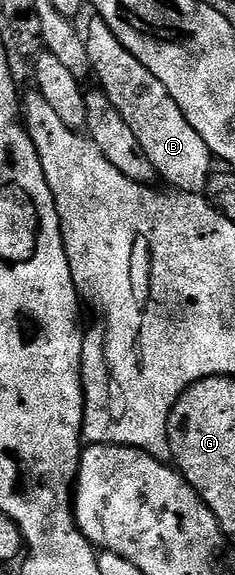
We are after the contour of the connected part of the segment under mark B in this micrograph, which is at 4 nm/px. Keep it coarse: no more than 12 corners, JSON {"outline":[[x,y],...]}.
{"outline":[[103,21],[95,78],[177,192],[203,192],[213,153],[166,85]]}

